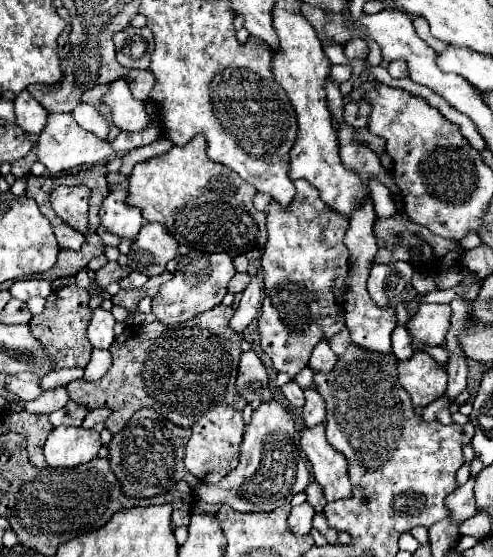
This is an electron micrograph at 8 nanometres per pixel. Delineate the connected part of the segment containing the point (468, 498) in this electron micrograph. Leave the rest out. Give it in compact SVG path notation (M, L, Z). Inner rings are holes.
M471 477L465 485L459 485L451 495L447 495L447 507L451 507L451 517L457 521L465 521L477 513L475 495L473 495L475 479Z

